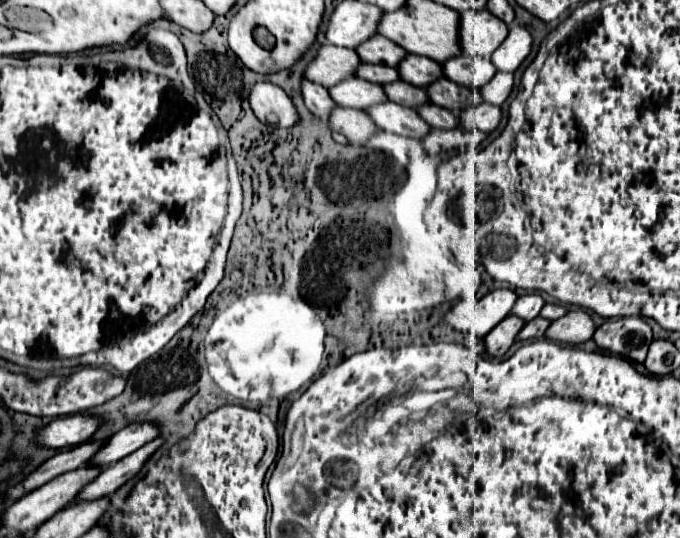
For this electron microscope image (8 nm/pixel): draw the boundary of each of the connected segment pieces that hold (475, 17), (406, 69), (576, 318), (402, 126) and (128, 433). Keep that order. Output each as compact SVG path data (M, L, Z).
M464 11L460 21L460 43L464 55L490 57L506 39L508 25L490 11Z
M408 55L398 65L398 73L400 73L400 79L406 83L416 85L416 87L426 87L442 77L442 65L428 57Z
M570 311L568 315L552 321L546 331L546 339L566 343L566 345L580 345L592 339L596 325L586 311Z
M380 103L376 107L366 109L366 113L374 119L374 123L390 133L412 137L412 139L424 139L432 127L414 111L408 107L400 107L398 103Z
M130 423L128 427L124 427L122 431L118 431L116 435L112 435L106 441L106 445L92 457L90 465L108 467L110 463L124 459L126 455L134 453L136 449L140 449L148 441L156 439L158 435L160 435L160 431L156 431L156 427L152 427L152 423Z

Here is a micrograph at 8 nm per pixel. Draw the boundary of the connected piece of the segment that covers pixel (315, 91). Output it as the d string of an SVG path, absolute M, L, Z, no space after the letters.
M304 79L304 83L302 83L302 95L304 95L306 107L318 119L324 119L324 123L328 123L328 115L330 115L332 107L336 107L336 103L332 101L332 97L328 95L328 89Z

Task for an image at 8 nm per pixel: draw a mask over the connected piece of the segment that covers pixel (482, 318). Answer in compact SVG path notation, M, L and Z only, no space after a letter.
M496 289L496 291L490 291L484 299L476 301L474 305L468 305L466 301L458 301L446 315L446 321L448 325L452 325L456 331L462 331L462 333L468 333L472 331L472 335L476 337L484 337L490 333L490 329L494 329L494 325L498 325L498 321L502 321L504 317L510 315L510 309L512 309L512 303L516 303L518 295L512 291L512 289Z

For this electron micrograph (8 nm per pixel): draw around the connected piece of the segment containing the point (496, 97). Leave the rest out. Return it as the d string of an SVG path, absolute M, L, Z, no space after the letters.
M498 73L490 83L482 87L482 97L486 103L492 105L504 105L504 101L510 97L514 85L514 73Z

